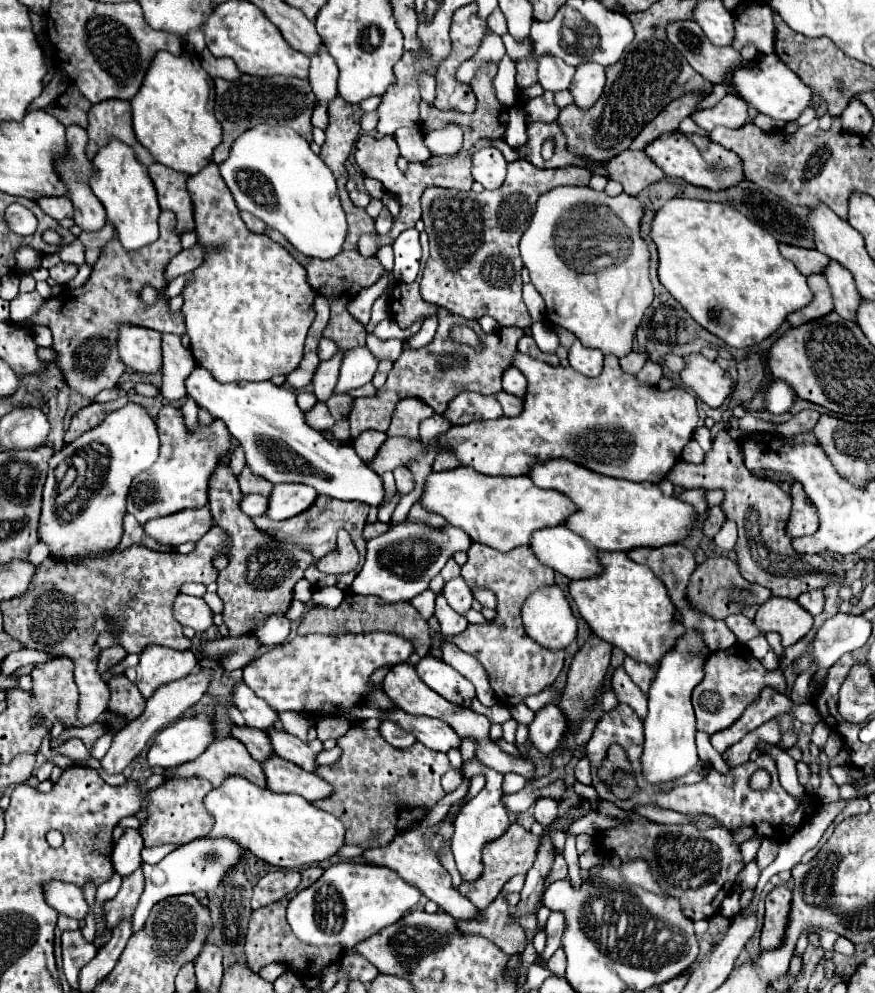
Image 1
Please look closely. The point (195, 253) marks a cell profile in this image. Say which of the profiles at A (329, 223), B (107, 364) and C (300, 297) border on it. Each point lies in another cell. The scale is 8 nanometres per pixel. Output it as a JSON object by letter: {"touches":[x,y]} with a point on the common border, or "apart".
{"A":"apart","B":{"touches":[167,264]},"C":{"touches":[203,257]}}

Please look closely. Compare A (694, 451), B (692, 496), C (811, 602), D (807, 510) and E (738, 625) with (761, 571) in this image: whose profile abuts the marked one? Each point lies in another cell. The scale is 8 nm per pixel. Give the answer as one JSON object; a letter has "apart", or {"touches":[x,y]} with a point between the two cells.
{"A":{"touches":[693,462]},"B":{"touches":[694,488]},"C":{"touches":[808,591]},"D":{"touches":[789,514]},"E":"apart"}

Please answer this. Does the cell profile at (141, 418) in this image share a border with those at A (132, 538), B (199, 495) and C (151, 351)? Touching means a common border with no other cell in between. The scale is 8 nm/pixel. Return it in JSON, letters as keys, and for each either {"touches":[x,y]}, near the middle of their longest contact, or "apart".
{"A":{"touches":[120,537]},"B":{"touches":[147,468]},"C":"apart"}

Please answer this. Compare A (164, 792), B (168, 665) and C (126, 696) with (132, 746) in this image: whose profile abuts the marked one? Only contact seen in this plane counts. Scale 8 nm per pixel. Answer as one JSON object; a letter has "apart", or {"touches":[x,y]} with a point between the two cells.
{"A":"apart","B":{"touches":[169,682]},"C":{"touches":[140,713]}}

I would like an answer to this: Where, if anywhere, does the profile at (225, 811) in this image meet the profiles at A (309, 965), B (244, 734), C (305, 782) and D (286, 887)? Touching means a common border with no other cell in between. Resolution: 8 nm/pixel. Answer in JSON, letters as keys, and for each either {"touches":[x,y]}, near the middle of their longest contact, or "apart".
{"A":{"touches":[309,865]},"B":"apart","C":{"touches":[288,793]},"D":{"touches":[285,869]}}

